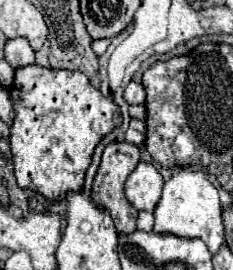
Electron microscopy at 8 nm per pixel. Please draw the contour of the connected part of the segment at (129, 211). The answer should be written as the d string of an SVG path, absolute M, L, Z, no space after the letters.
M112 142L112 144L108 144L104 148L100 168L98 168L98 174L96 174L94 184L92 184L94 202L110 212L110 216L114 218L114 226L116 226L116 230L120 234L132 234L136 230L138 210L126 200L126 196L124 196L124 182L126 182L128 174L136 168L138 162L140 162L140 148L136 144L130 144L130 142Z

